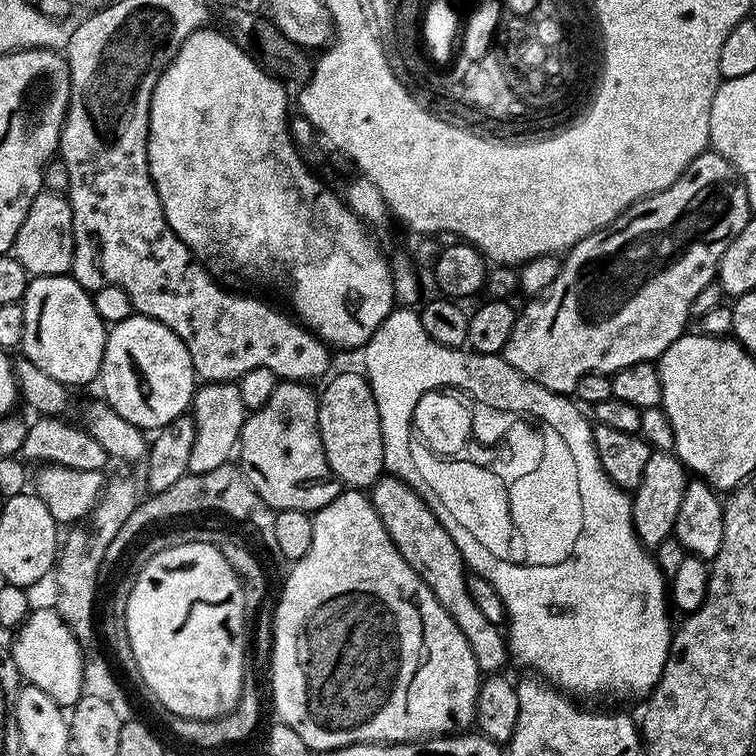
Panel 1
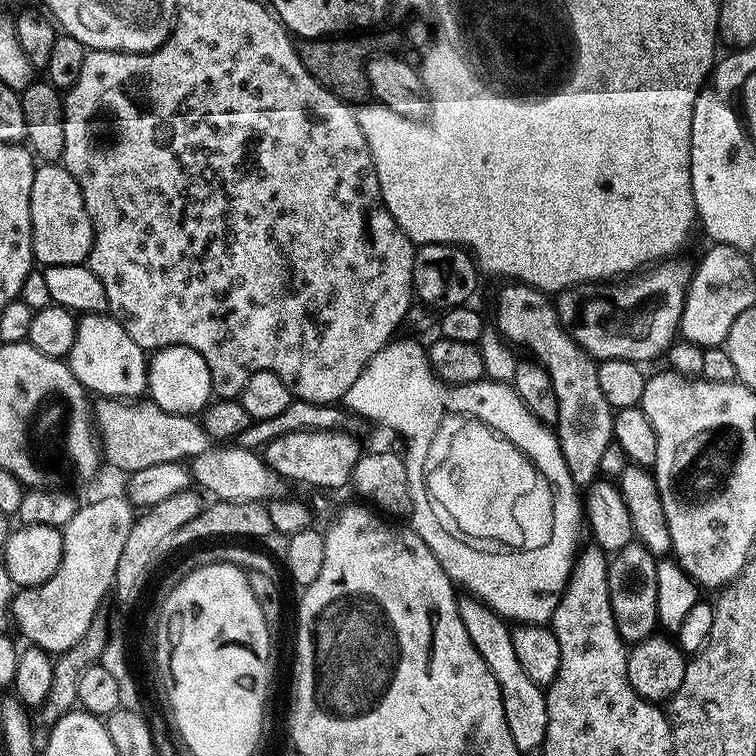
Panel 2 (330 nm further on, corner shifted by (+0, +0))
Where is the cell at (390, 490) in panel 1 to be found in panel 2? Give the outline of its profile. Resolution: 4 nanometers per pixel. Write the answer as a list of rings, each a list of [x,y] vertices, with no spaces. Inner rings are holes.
[[[468,594],[465,597],[465,600],[463,597],[458,603],[458,614],[462,618],[462,626],[466,626],[466,634],[470,634],[470,642],[474,642],[478,654],[482,654],[482,662],[486,662],[486,666],[490,666],[490,674],[494,674],[494,678],[498,682],[498,690],[502,694],[502,710],[506,710],[506,726],[510,726],[514,746],[518,746],[521,754],[528,754],[535,748],[536,751],[543,749],[548,725],[548,698],[545,689],[535,684],[526,671],[522,670],[522,665],[518,662],[518,657],[514,652],[513,629],[510,627],[509,621],[498,615],[493,608],[482,603],[481,600],[477,600],[475,596]]]

